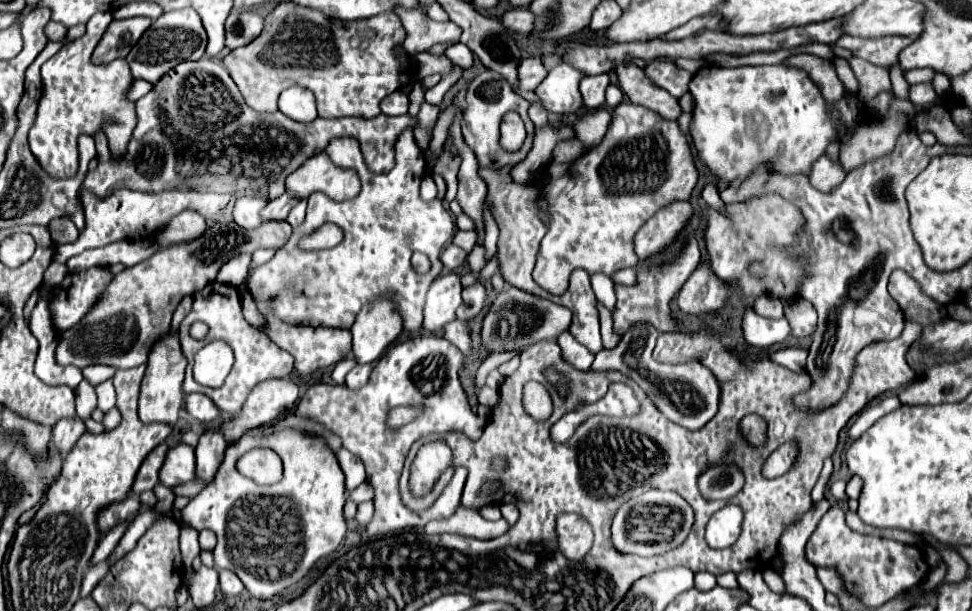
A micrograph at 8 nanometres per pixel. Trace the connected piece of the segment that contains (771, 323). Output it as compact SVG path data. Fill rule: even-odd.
M749 308L743 316L743 332L745 332L745 340L751 346L769 348L773 344L783 342L791 334L791 326L789 326L787 318L781 318L781 320L763 318L763 316L757 316Z

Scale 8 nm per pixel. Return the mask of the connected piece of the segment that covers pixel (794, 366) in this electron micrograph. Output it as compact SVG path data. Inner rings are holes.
M788 347L785 350L779 350L775 354L771 354L771 360L793 370L793 372L802 373L806 364L806 359L808 356L808 350L798 348L798 347Z

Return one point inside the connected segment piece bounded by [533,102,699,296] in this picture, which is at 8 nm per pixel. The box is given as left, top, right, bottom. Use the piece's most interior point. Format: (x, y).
(593, 213)

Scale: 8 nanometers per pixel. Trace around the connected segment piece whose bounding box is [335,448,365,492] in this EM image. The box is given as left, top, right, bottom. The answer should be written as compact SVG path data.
M339 448L339 450L335 452L335 456L337 456L337 462L339 462L339 466L341 466L343 474L345 474L345 486L347 486L349 492L355 490L359 484L365 482L363 462L361 462L355 454L351 454L351 452L345 450L345 448Z

